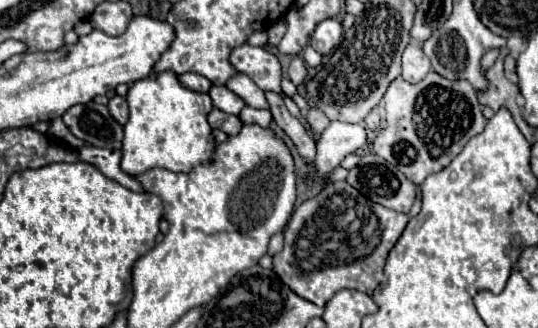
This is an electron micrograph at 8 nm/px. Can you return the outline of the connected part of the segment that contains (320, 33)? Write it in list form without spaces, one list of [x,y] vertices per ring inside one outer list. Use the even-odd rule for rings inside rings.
[[[327,18],[317,24],[317,28],[311,34],[311,46],[319,54],[331,54],[343,38],[343,26],[335,18]]]

